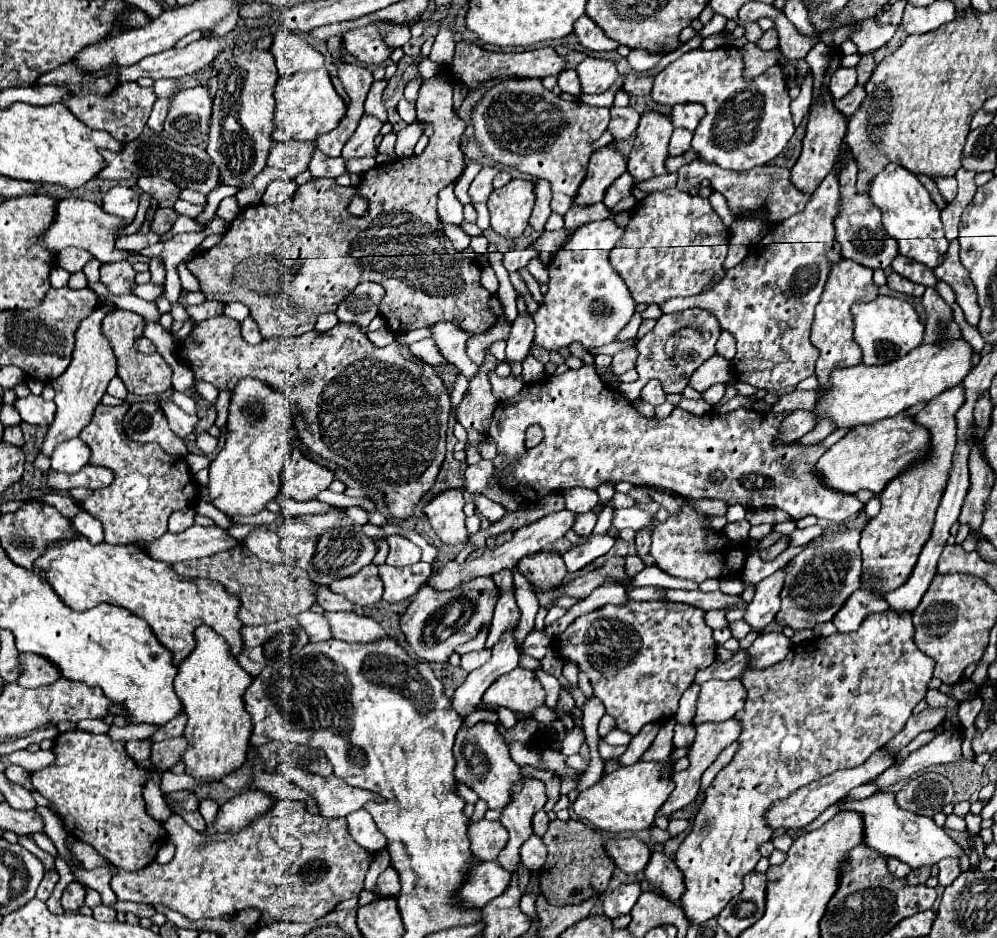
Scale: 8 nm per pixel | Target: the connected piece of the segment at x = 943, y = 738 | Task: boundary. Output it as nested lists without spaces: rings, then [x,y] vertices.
[[[946,731],[938,737],[934,737],[928,745],[910,753],[906,759],[894,761],[892,767],[888,767],[880,777],[876,777],[876,781],[870,781],[870,783],[876,785],[878,789],[886,789],[886,787],[890,787],[902,779],[908,779],[912,773],[916,773],[924,767],[958,761],[962,757],[962,749],[960,749],[962,739],[964,739],[962,733]]]

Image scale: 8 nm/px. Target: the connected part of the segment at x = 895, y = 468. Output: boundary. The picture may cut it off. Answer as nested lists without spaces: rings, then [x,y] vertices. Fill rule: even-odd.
[[[904,413],[876,421],[872,425],[860,425],[848,431],[834,447],[830,447],[816,463],[816,475],[820,481],[838,493],[854,495],[860,489],[868,489],[872,493],[880,493],[884,485],[894,479],[900,471],[908,469],[914,461],[922,459],[928,449],[928,431],[912,421],[912,417]]]

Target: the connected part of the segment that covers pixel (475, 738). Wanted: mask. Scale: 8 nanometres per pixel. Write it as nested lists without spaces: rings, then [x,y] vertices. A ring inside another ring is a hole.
[[[476,723],[472,729],[458,731],[454,743],[454,757],[456,757],[456,769],[454,769],[456,779],[466,783],[480,799],[484,799],[488,803],[488,809],[504,811],[504,807],[512,801],[514,787],[522,785],[524,781],[520,767],[512,761],[508,745],[498,735],[494,723]],[[482,763],[488,765],[486,771],[482,771]]]

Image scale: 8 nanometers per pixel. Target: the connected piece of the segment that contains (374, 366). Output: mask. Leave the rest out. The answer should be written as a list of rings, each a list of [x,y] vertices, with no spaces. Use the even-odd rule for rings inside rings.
[[[212,317],[200,321],[192,329],[190,337],[176,345],[176,355],[188,369],[192,369],[198,381],[208,381],[220,391],[232,393],[244,377],[252,377],[284,393],[290,399],[290,413],[300,441],[318,457],[344,467],[352,479],[364,487],[380,491],[390,515],[396,521],[410,521],[424,493],[434,487],[446,453],[450,397],[438,371],[414,357],[406,345],[392,343],[376,349],[358,325],[344,323],[338,323],[326,333],[314,329],[300,337],[272,337],[258,345],[248,345],[244,337],[240,337],[238,321],[228,317]],[[374,421],[378,421],[378,427],[372,427]]]

